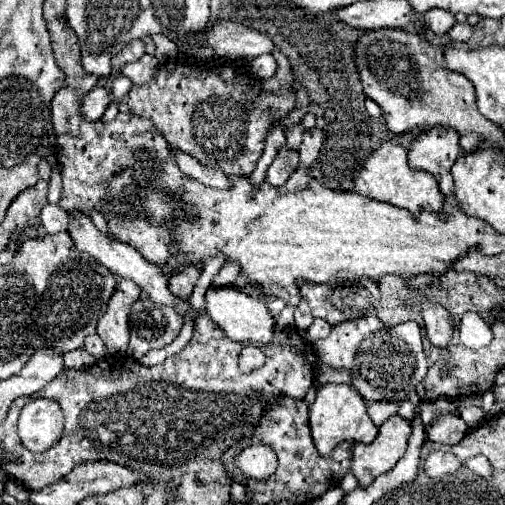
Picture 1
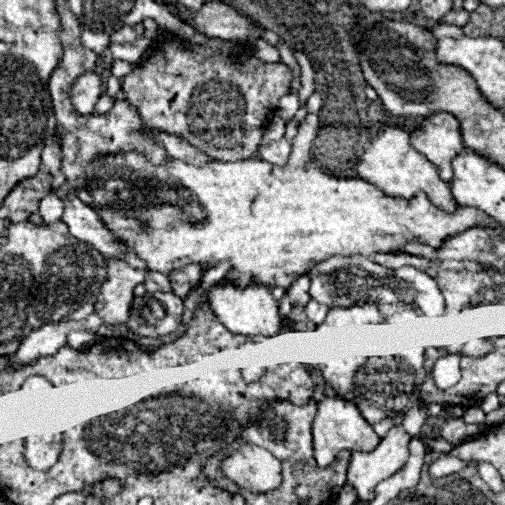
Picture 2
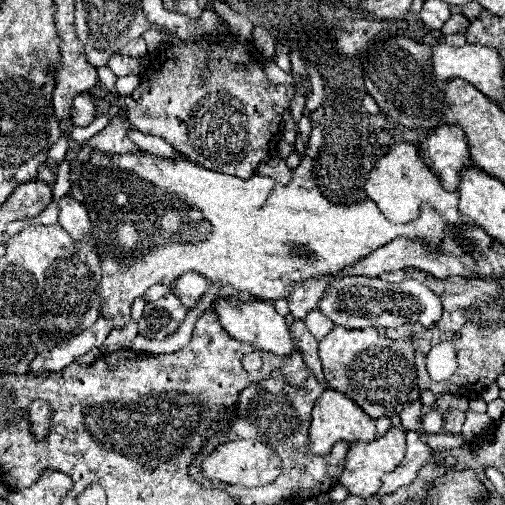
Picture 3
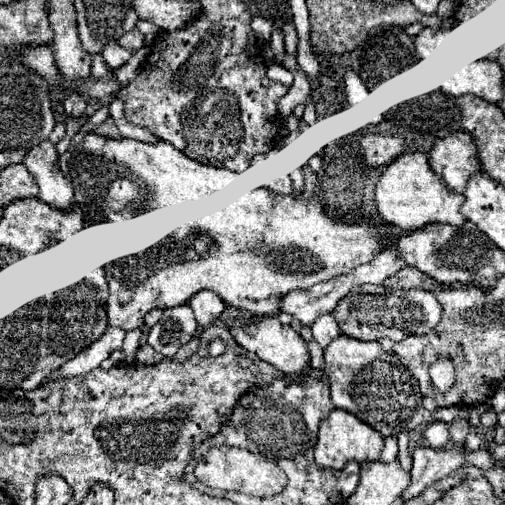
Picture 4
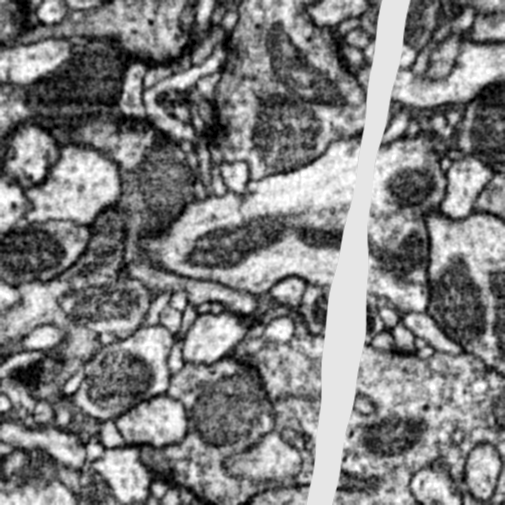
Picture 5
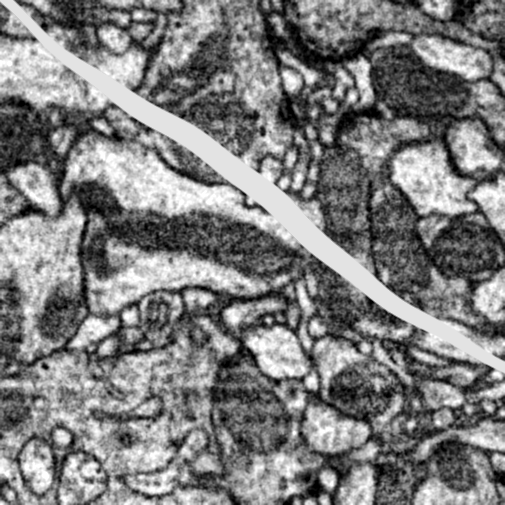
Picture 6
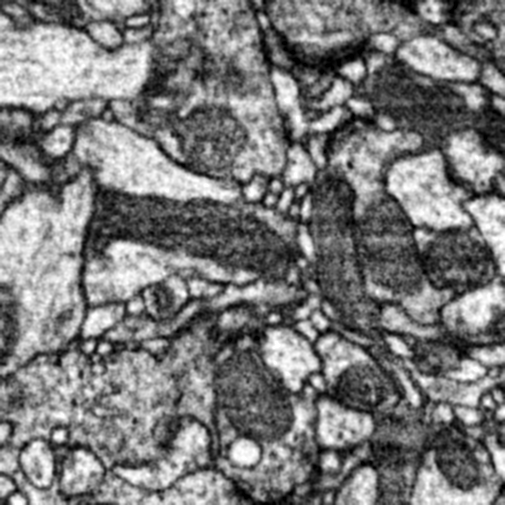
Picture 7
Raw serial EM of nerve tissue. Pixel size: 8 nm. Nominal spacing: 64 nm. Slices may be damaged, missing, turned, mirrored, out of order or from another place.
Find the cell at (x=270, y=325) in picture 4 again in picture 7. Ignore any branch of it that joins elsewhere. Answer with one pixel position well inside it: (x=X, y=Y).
(x=289, y=356)

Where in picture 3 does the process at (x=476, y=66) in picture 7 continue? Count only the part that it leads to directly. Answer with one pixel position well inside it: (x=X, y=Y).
(x=482, y=66)

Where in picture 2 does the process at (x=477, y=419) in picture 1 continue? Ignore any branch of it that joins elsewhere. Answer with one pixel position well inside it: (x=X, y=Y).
(x=475, y=416)

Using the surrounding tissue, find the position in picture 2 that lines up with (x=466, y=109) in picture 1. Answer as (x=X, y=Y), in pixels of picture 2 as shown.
(x=464, y=99)

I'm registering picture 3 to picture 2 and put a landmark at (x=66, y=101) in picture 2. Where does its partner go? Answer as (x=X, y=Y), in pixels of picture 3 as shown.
(x=68, y=116)

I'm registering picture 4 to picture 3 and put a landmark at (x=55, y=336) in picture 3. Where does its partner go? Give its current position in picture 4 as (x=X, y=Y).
(x=64, y=352)

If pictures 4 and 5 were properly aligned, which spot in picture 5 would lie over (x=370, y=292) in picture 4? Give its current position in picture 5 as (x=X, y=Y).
(x=126, y=284)

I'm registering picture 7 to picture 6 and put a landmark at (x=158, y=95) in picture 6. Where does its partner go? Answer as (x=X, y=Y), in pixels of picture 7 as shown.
(x=152, y=103)

